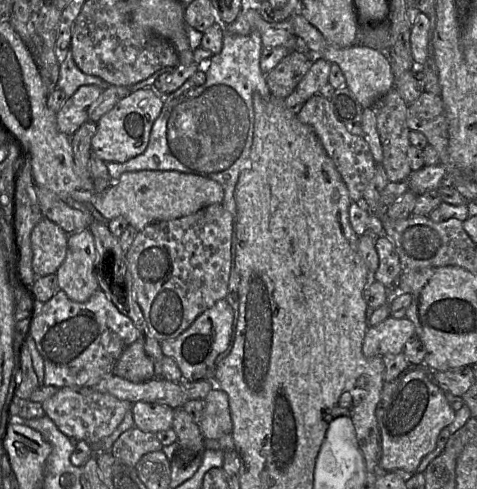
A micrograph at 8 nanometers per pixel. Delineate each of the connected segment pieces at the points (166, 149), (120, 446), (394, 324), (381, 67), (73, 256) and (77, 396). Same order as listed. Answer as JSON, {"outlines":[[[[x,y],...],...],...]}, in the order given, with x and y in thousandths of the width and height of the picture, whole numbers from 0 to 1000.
{"outlines":[[[[528,63],[520,72],[495,72],[488,67],[470,67],[468,92],[461,108],[444,112],[438,125],[432,129],[428,147],[432,151],[432,166],[421,176],[405,174],[398,166],[390,166],[377,180],[369,186],[342,196],[342,217],[333,237],[321,252],[317,270],[312,276],[312,288],[304,309],[260,333],[239,333],[220,331],[226,354],[235,370],[245,370],[252,360],[262,352],[281,352],[296,348],[317,348],[317,350],[371,350],[388,356],[403,356],[436,366],[444,366],[457,372],[470,389],[468,421],[472,427],[484,436],[488,444],[488,470],[491,470],[491,442],[495,438],[495,413],[491,405],[491,391],[495,376],[499,372],[501,360],[516,339],[518,325],[524,315],[528,288],[530,288],[530,266],[532,266],[532,223],[530,223],[530,196],[541,190],[553,202],[566,202],[570,196],[558,168],[558,151],[547,145],[545,139],[545,117],[551,102],[549,82],[545,67],[541,63]]],[[[277,873],[258,883],[235,912],[235,928],[268,953],[281,955],[300,930],[340,920],[342,910],[325,885]]],[[[816,646],[788,667],[769,673],[759,720],[765,730],[803,730],[845,720],[847,710],[874,693],[866,658],[851,648]]],[[[759,92],[725,98],[683,94],[673,112],[692,129],[706,131],[723,157],[725,178],[740,190],[761,221],[780,221],[784,213],[828,178],[818,125],[811,112],[790,100]]],[[[187,470],[143,479],[138,526],[115,562],[119,564],[124,591],[136,597],[147,613],[166,620],[180,618],[208,591],[197,562],[199,528],[197,487]]],[[[138,789],[86,824],[96,849],[126,881],[155,902],[178,902],[208,922],[208,906],[231,892],[252,869],[277,824],[252,818],[229,804],[208,802],[191,791]]]]}

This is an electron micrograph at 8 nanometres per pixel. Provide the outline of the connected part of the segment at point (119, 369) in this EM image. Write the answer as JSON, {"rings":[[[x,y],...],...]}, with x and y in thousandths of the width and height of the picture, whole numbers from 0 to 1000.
{"rings":[[[283,697],[260,714],[237,763],[279,783],[325,773],[321,738],[294,697]]]}

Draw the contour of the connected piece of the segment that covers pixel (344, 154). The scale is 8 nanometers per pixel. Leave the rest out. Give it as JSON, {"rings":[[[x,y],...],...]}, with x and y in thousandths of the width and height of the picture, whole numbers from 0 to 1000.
{"rings":[[[671,192],[648,200],[621,239],[633,252],[648,256],[662,272],[686,317],[698,327],[723,372],[736,411],[757,415],[763,389],[788,350],[788,333],[765,284],[759,278],[736,274],[704,239],[692,204]]]}

